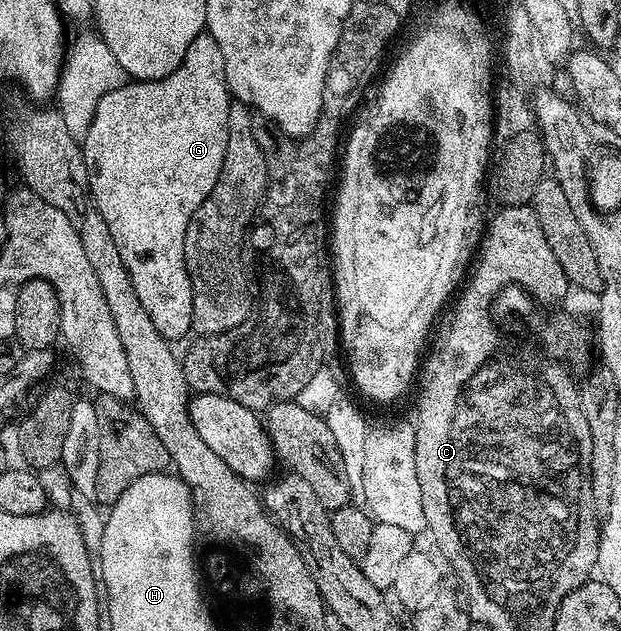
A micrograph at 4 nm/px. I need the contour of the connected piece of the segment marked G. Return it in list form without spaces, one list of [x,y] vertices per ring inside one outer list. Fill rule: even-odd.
[[[202,32],[199,37],[192,39],[192,47],[188,47],[188,55],[164,79],[155,81],[135,81],[131,80],[125,85],[121,85],[116,91],[108,91],[104,99],[96,107],[96,115],[92,119],[92,127],[88,127],[88,135],[81,138],[82,157],[86,160],[86,174],[90,184],[90,198],[94,200],[94,206],[104,215],[104,223],[108,223],[108,231],[112,235],[112,243],[120,247],[120,259],[124,259],[124,267],[128,267],[128,275],[132,279],[132,287],[136,287],[136,299],[148,311],[148,319],[156,326],[156,331],[165,337],[167,341],[177,342],[177,337],[188,334],[194,328],[192,319],[192,283],[186,270],[186,260],[184,259],[184,235],[188,231],[190,216],[208,199],[212,187],[216,187],[216,179],[220,179],[220,171],[224,167],[224,155],[228,147],[228,111],[232,104],[230,89],[226,85],[226,72],[224,71],[224,55],[220,51],[220,43],[212,39],[210,34]]]

